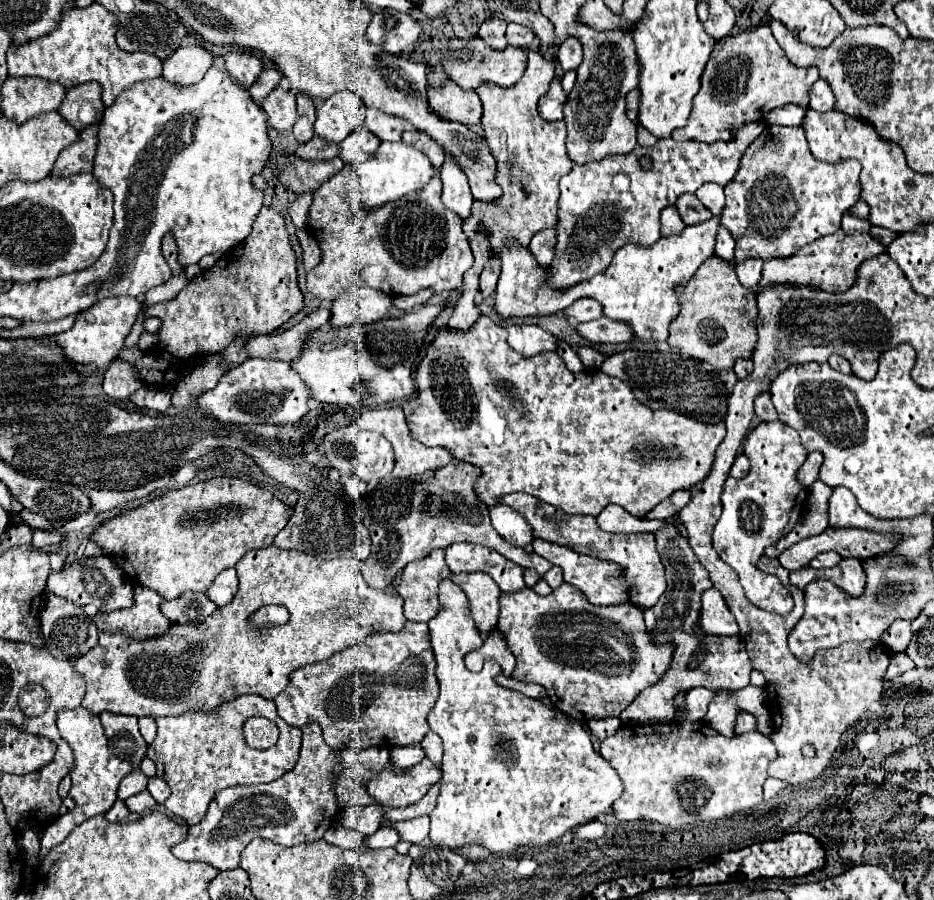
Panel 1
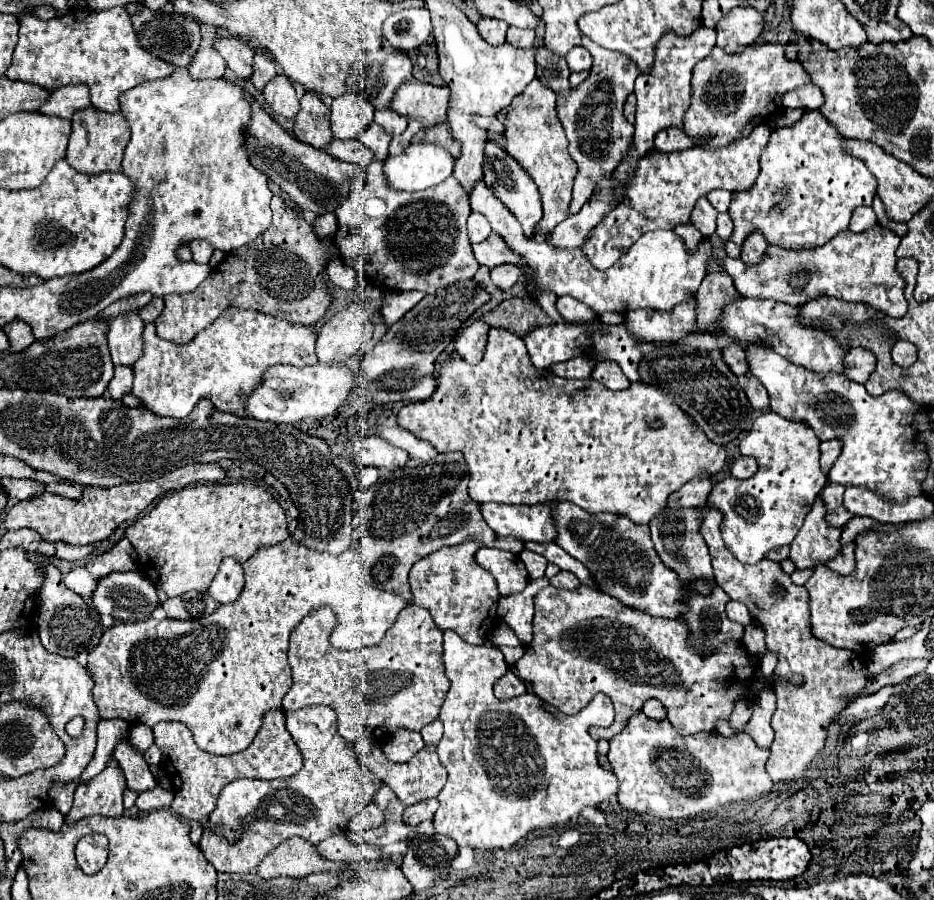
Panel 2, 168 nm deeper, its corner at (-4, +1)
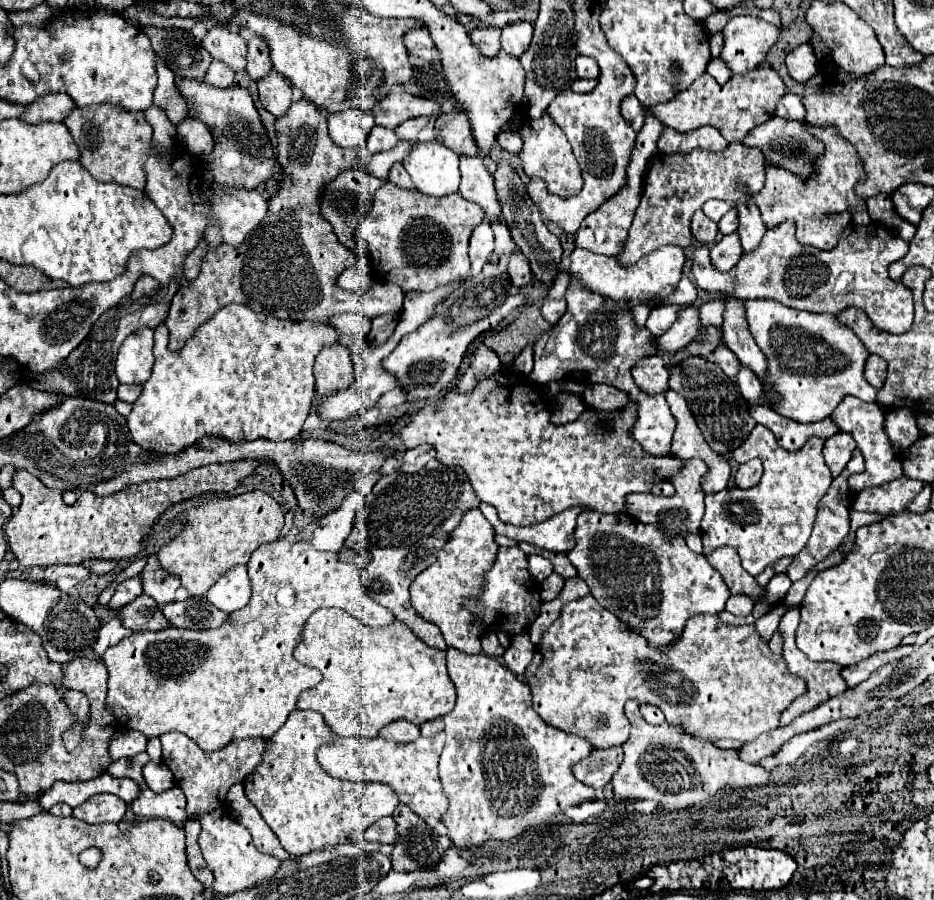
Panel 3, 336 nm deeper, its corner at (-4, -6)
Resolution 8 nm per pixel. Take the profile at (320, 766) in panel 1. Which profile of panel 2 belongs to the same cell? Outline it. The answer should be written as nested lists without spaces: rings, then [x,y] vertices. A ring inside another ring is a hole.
[[[312,705],[286,711],[286,727],[302,751],[302,769],[288,779],[238,779],[226,785],[210,815],[210,827],[202,829],[200,851],[218,873],[252,871],[280,841],[292,835],[300,835],[316,845],[330,835],[346,831],[348,819],[372,803],[378,791],[380,779],[358,763],[354,745],[340,739],[336,733],[336,713],[330,707]],[[220,827],[232,829],[240,837],[230,841]]]

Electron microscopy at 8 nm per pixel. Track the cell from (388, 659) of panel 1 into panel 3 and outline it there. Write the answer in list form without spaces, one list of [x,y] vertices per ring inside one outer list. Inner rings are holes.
[[[338,608],[316,610],[302,632],[302,642],[296,646],[294,656],[298,662],[312,666],[322,672],[322,682],[312,690],[306,690],[298,696],[298,710],[316,710],[324,716],[326,724],[338,736],[378,736],[380,728],[390,724],[396,718],[414,722],[416,726],[446,716],[456,702],[454,684],[446,672],[446,652],[426,646],[414,632],[402,622],[394,620],[390,626],[372,630],[370,626],[358,622],[354,616]]]

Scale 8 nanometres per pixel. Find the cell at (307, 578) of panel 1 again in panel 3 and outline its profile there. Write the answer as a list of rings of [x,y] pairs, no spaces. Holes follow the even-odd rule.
[[[276,540],[272,544],[264,544],[260,546],[250,562],[248,562],[248,574],[250,574],[250,582],[252,582],[252,598],[250,602],[240,608],[238,612],[232,612],[228,616],[228,620],[216,628],[216,630],[182,630],[182,628],[168,628],[168,630],[160,630],[160,632],[134,632],[132,636],[120,640],[116,646],[108,648],[102,656],[102,660],[106,662],[106,668],[108,668],[108,696],[106,696],[106,710],[110,710],[116,720],[124,726],[124,728],[132,728],[132,730],[140,730],[146,734],[146,738],[154,738],[154,736],[160,736],[160,734],[166,734],[166,732],[182,732],[186,734],[188,738],[192,738],[202,750],[206,752],[212,752],[212,750],[218,750],[222,746],[226,746],[228,742],[232,742],[234,738],[268,738],[272,736],[288,718],[288,714],[296,708],[296,700],[300,696],[300,692],[316,686],[320,682],[320,676],[312,674],[312,670],[304,664],[300,664],[296,658],[294,658],[294,646],[298,644],[298,638],[302,634],[302,624],[306,624],[306,620],[310,618],[310,614],[318,608],[344,608],[348,614],[352,614],[354,618],[358,618],[360,622],[372,626],[372,628],[380,628],[380,626],[388,626],[390,622],[394,622],[394,616],[390,610],[386,610],[384,606],[378,606],[374,600],[370,600],[360,584],[360,570],[354,566],[354,564],[346,564],[346,562],[340,562],[338,556],[334,552],[320,552],[316,550],[310,542],[286,542],[286,540]]]

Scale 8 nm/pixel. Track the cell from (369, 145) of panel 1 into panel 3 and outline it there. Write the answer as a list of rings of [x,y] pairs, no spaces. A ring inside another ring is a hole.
[[[374,126],[372,132],[370,132],[370,138],[368,138],[368,150],[372,154],[384,152],[384,150],[394,148],[396,142],[398,142],[398,136],[392,130],[382,128],[382,126]]]

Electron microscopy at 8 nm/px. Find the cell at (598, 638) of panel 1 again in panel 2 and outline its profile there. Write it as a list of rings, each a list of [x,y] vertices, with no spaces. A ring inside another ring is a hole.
[[[546,587],[534,597],[534,639],[524,645],[524,655],[516,663],[516,675],[530,683],[532,691],[546,703],[554,705],[564,715],[576,715],[582,711],[596,693],[606,693],[614,703],[614,723],[610,727],[592,727],[592,739],[612,739],[620,733],[630,715],[638,713],[648,699],[658,699],[668,711],[668,721],[676,727],[680,735],[694,735],[700,731],[714,731],[716,719],[728,719],[732,713],[732,703],[738,697],[754,699],[760,689],[770,689],[772,679],[764,677],[760,671],[760,661],[748,655],[738,643],[726,643],[720,651],[710,657],[702,657],[694,649],[686,647],[688,629],[682,621],[674,619],[654,619],[644,611],[634,611],[618,599],[594,591],[590,587],[576,589],[556,589]]]

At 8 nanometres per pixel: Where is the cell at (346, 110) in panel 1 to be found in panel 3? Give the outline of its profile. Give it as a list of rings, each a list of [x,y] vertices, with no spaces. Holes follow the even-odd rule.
[[[354,108],[328,116],[330,138],[340,148],[356,148],[364,144],[372,128],[374,128],[374,118],[364,110]]]

